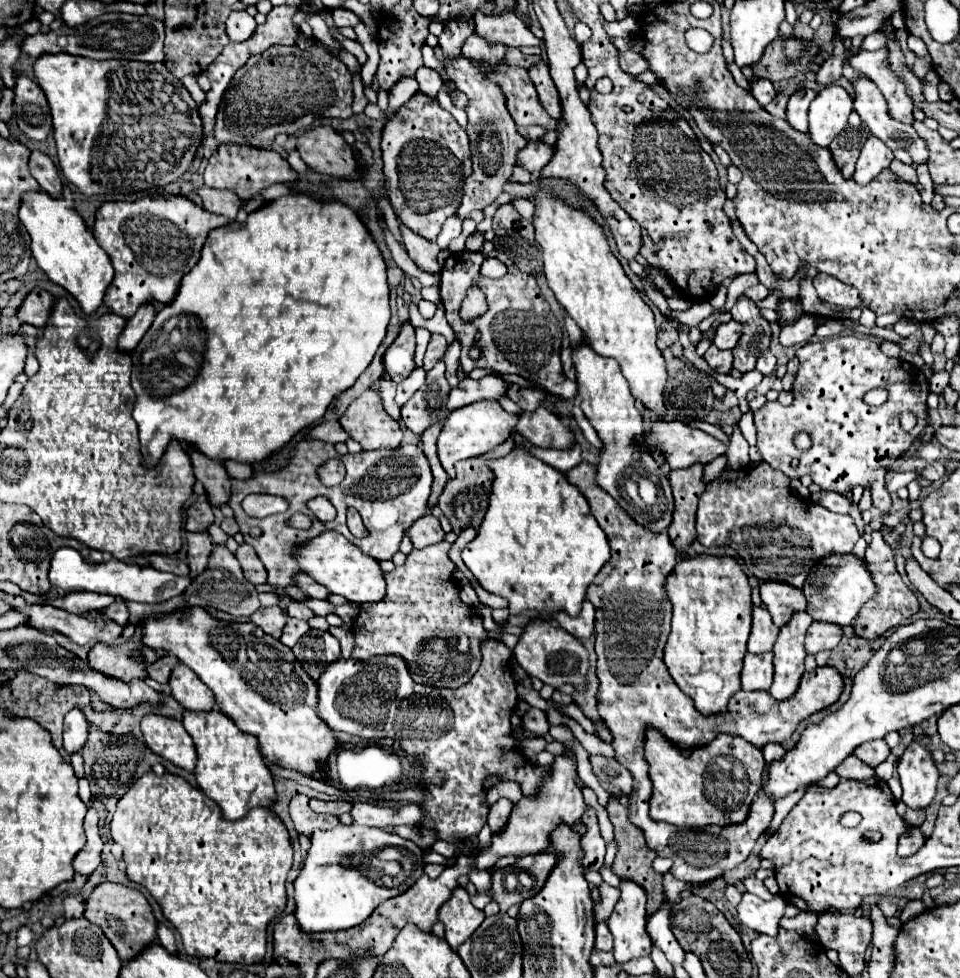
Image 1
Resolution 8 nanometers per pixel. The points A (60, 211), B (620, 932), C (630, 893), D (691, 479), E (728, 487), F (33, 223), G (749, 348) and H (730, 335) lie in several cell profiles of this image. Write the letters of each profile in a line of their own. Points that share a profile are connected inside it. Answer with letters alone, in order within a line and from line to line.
A F
B C
D
E
G
H

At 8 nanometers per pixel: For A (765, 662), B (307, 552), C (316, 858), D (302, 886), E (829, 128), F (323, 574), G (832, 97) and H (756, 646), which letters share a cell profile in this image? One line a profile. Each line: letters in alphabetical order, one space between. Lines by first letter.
A
B F
C D
E G
H

